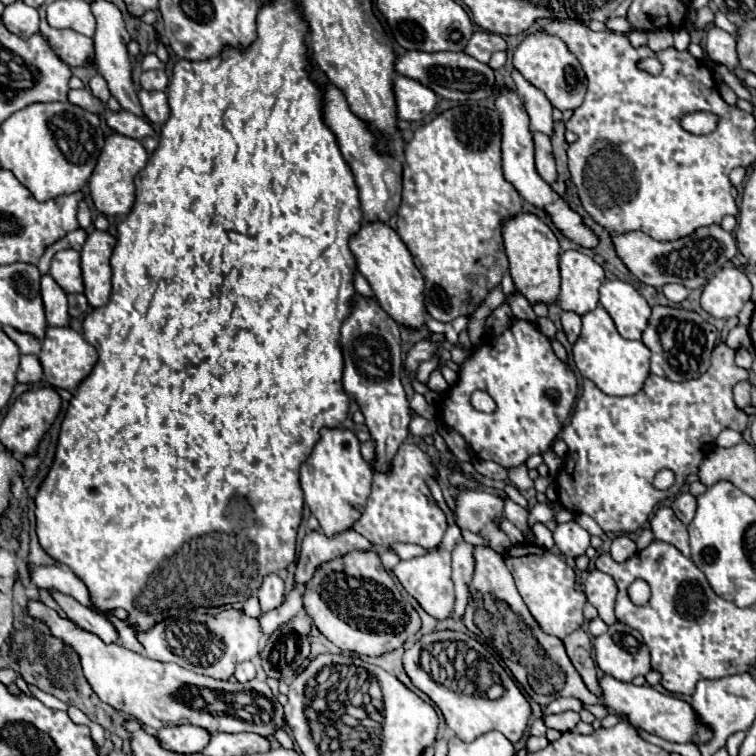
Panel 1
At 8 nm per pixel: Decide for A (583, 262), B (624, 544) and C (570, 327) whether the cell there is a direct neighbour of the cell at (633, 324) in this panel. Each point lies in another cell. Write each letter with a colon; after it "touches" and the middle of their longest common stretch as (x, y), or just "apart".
A: touches (598, 292)
B: apart
C: apart

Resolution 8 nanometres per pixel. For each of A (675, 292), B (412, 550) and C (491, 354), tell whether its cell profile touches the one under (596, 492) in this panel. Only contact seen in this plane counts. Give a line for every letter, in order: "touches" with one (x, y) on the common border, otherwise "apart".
A: apart
B: apart
C: touches (569, 416)

